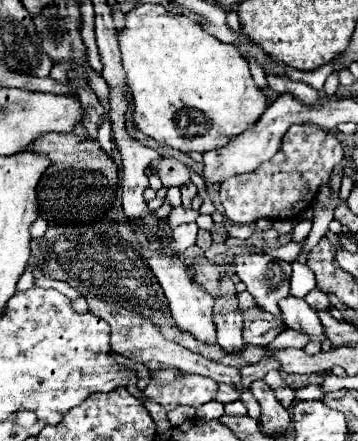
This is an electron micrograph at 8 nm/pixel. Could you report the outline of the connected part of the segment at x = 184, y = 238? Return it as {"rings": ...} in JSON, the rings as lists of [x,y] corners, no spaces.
{"rings":[[[189,222],[189,224],[181,224],[173,230],[173,250],[179,254],[179,252],[185,252],[189,246],[195,244],[195,236],[197,236],[197,224],[195,222]]]}

